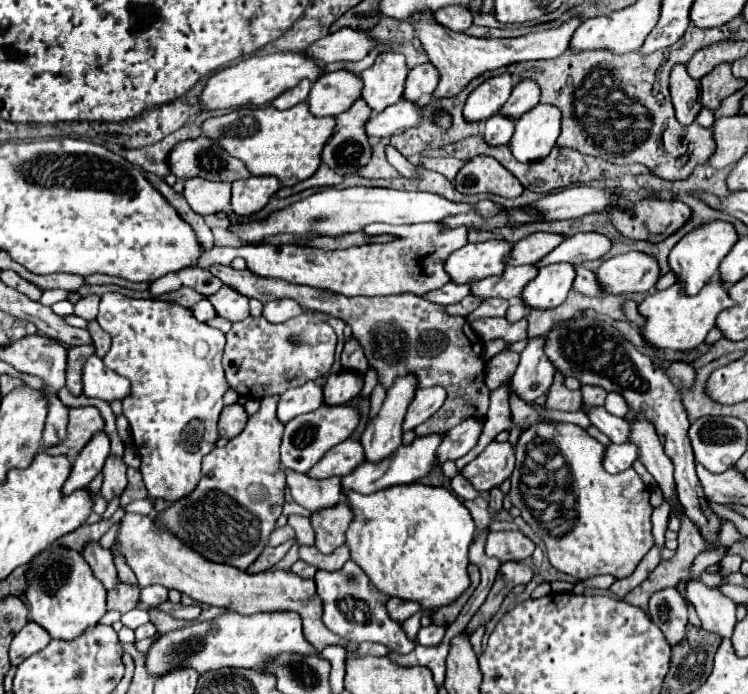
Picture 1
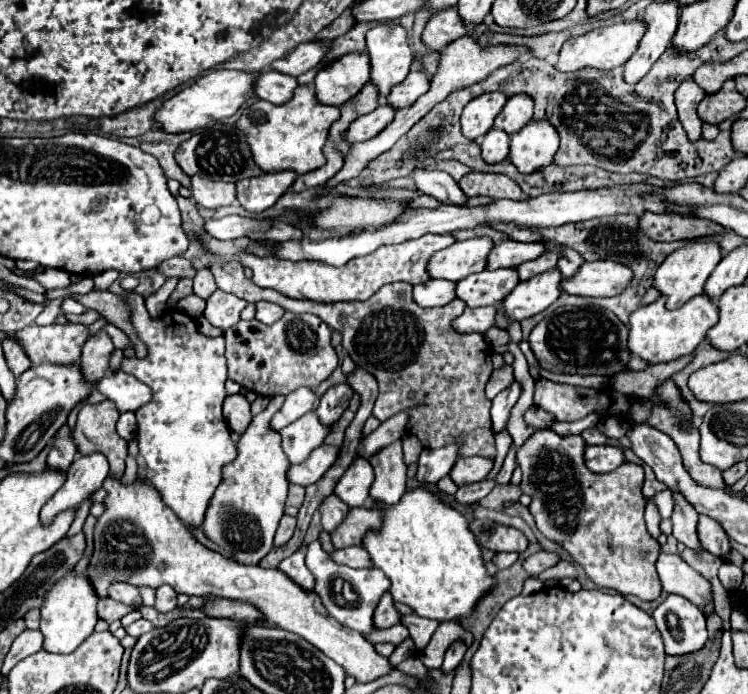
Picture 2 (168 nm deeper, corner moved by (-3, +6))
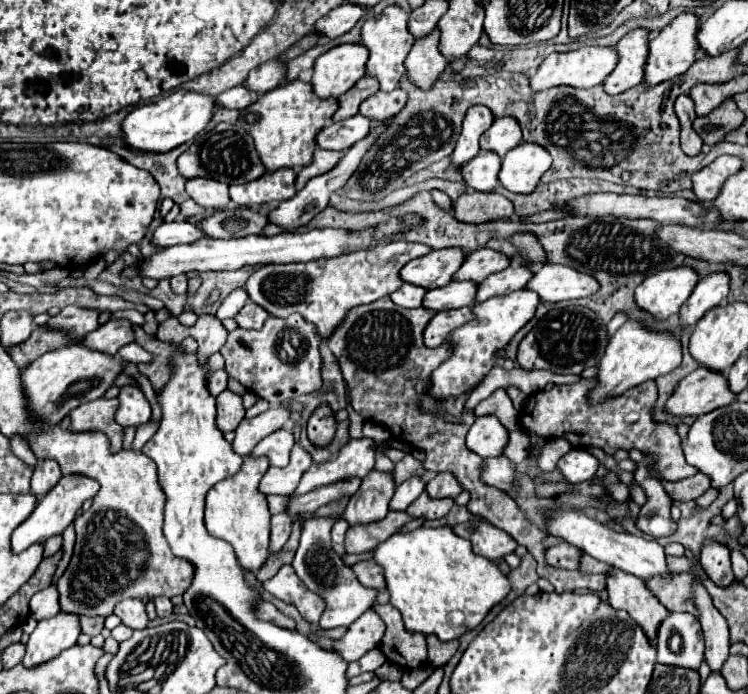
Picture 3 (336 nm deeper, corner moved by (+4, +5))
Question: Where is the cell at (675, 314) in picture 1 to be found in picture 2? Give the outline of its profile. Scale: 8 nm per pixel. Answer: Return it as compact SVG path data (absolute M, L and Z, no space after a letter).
M705 294L695 296L693 300L687 300L679 310L667 310L665 296L661 296L655 302L637 308L629 316L629 324L631 324L629 350L651 364L675 360L679 356L691 354L705 340L709 328L717 324L717 320L719 320L719 306Z

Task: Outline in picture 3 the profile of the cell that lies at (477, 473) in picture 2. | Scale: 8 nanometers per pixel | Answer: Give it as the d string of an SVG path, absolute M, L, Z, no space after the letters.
M438 473L434 479L426 483L426 493L432 499L442 499L442 497L456 497L462 491L458 481L454 479L452 473Z

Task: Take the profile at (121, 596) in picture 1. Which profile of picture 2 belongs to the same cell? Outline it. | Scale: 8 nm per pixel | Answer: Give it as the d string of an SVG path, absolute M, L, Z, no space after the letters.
M101 598L99 604L97 604L97 614L99 614L99 618L107 620L109 624L111 624L113 620L123 618L123 616L125 616L127 612L131 612L131 610L137 610L137 608L129 608L127 604L121 604L121 602L113 600L113 598Z

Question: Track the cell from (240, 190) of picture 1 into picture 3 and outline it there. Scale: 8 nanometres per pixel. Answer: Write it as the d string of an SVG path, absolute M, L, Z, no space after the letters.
M278 169L272 173L264 173L260 179L250 181L246 185L232 185L230 199L240 207L250 207L254 203L268 201L284 201L296 195L296 171L294 169Z

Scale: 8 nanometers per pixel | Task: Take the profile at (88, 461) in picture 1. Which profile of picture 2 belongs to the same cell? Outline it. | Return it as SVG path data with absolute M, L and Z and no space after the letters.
M99 452L89 456L79 456L73 460L67 472L65 484L53 494L53 498L41 510L41 522L49 524L65 508L77 508L91 492L103 486L107 478L109 464L107 458Z

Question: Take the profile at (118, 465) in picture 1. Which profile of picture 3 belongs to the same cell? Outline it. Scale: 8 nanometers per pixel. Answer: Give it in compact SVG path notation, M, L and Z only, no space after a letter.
M96 399L82 403L76 407L70 417L72 417L72 429L74 431L90 431L98 429L104 431L112 443L112 453L118 453L122 449L122 439L124 439L124 429L114 421L114 413L118 411L118 399Z

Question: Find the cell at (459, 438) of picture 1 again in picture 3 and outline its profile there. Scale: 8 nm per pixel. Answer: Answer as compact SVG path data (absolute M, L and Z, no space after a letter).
M412 477L396 487L396 493L390 501L390 511L406 511L406 507L424 491L424 483L418 477Z

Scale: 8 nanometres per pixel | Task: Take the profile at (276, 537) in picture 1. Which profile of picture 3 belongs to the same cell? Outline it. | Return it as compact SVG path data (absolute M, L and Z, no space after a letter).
M278 513L272 517L272 535L270 535L270 551L278 553L288 541L292 531L292 517L286 513Z

